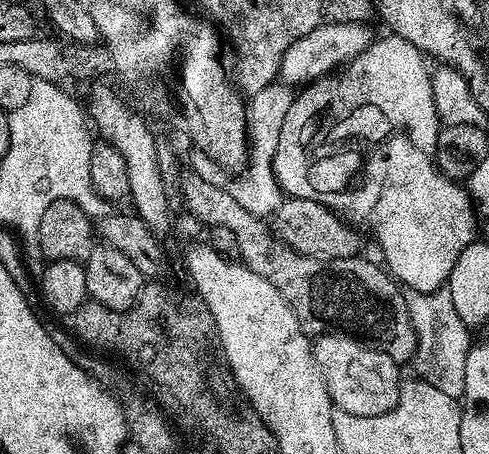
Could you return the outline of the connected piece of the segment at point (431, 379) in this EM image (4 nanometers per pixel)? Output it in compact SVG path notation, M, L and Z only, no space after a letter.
M411 291L406 297L406 304L417 336L417 350L412 359L412 367L414 366L417 372L415 375L421 381L432 385L432 388L439 389L444 396L460 400L464 392L467 353L472 345L469 327L460 320L447 291Z

